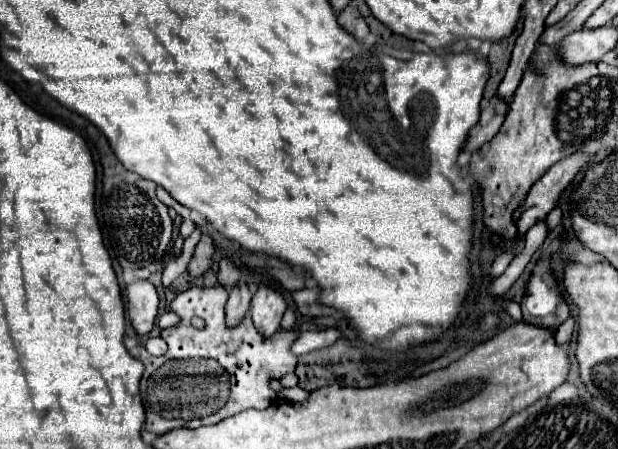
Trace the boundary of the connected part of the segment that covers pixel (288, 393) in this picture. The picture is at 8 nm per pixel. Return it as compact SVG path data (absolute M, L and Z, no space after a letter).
M292 387L292 389L280 389L278 391L278 397L286 397L290 401L304 401L308 399L308 391L306 389L300 389L300 387Z

